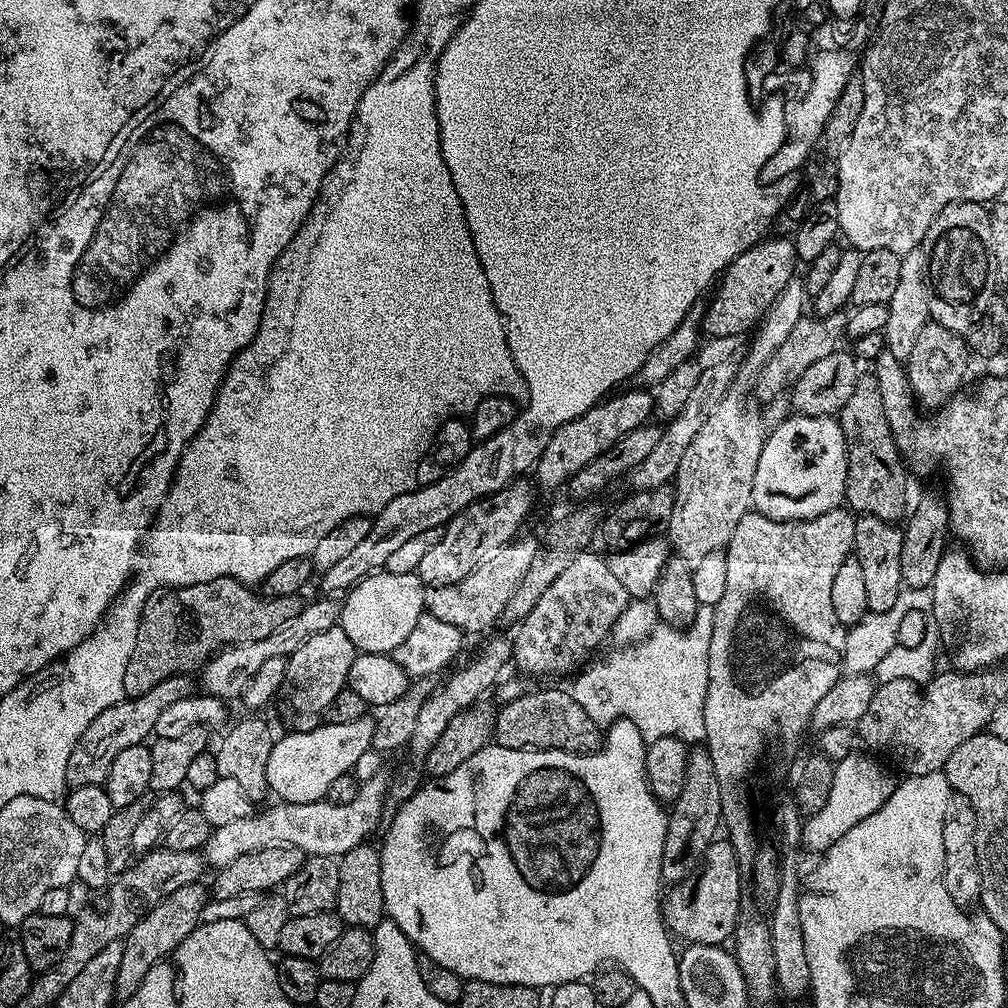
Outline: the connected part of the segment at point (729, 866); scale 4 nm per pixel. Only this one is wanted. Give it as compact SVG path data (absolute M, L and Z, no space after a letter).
M724 838L713 840L695 873L675 885L669 891L672 892L669 896L667 893L663 897L664 927L677 941L680 939L688 944L727 945L735 937L736 921L742 915L740 875L742 869L732 845Z

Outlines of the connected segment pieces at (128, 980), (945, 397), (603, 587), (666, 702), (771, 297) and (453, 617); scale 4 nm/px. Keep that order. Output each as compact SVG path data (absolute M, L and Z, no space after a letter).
M197 882L190 886L181 886L174 890L174 894L166 894L158 906L154 906L142 919L129 930L122 943L122 962L118 965L118 982L116 983L116 1000L123 1002L131 998L134 990L142 986L142 978L150 974L150 970L159 962L171 957L172 952L195 930L200 923L200 915L204 905L208 903L210 896L205 885Z
M931 322L922 326L922 330L918 330L918 338L914 338L914 350L910 350L906 361L908 384L912 387L915 403L928 410L947 404L961 391L960 383L968 372L968 356L970 349L961 333Z
M589 550L583 552L578 558L574 558L574 562L570 562L570 567L564 571L560 577L550 585L550 590L546 590L546 594L542 594L542 598L538 598L538 606L534 606L534 610L530 610L530 614L521 620L516 636L514 635L514 641L512 643L512 660L514 664L517 664L522 671L528 676L564 676L567 672L575 673L577 670L583 669L585 665L593 659L592 652L596 652L603 646L604 640L606 641L612 635L612 629L615 628L618 618L626 610L626 606L630 602L630 597L626 586L622 586L622 582L618 582L618 578L614 578L614 573L610 571L607 559L603 555L595 556L595 551Z
M701 604L696 612L696 622L687 628L657 626L640 643L617 651L620 652L617 656L610 657L602 664L593 663L585 667L570 685L574 702L578 702L578 706L582 706L582 710L586 710L586 714L590 714L590 718L594 718L594 722L601 726L610 726L615 720L629 720L638 726L646 742L673 736L686 741L689 746L699 745L706 734L704 707L708 689L708 651L713 611L713 605Z
M764 238L745 247L734 258L734 262L730 262L724 269L719 277L718 287L711 293L712 301L704 312L704 320L702 316L702 328L707 335L709 332L724 340L727 336L751 333L775 302L776 296L782 294L782 290L786 290L788 283L797 275L795 243L788 238L770 239Z
M521 535L515 542L502 546L498 554L493 554L487 562L482 562L478 570L473 570L462 578L462 582L454 582L450 586L425 587L424 611L434 614L441 622L450 622L450 626L458 626L461 632L484 632L495 620L504 615L510 598L526 578L526 570L530 570L530 562L534 562L534 554L538 554L540 541L534 535Z

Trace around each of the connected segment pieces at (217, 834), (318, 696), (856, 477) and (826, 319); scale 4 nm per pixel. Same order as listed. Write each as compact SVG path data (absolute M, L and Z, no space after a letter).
M383 770L361 783L356 796L345 804L331 804L327 798L305 804L276 802L273 808L264 808L261 812L259 809L251 816L213 828L210 838L204 843L202 855L216 870L230 866L230 862L242 858L242 854L254 854L267 848L297 848L308 856L339 858L371 837L368 835L375 830L384 812L389 783L389 773Z
M340 626L326 630L326 634L309 638L304 645L298 646L298 650L294 650L294 654L290 657L287 683L282 689L282 698L284 696L285 702L292 704L293 710L300 712L301 718L304 719L294 724L295 731L310 731L314 724L308 719L315 712L316 715L323 713L324 708L330 706L334 698L338 698L338 694L346 686L348 671L357 655L354 642L346 636L346 632Z
M861 375L854 394L838 414L838 430L844 436L843 499L847 507L860 516L903 521L906 516L904 487L908 484L908 476L904 473L906 464L896 444L896 436L890 430L886 406L882 406L882 390L878 390L875 375Z
M841 311L822 317L815 314L801 315L793 329L790 330L789 337L782 342L781 346L778 346L778 350L770 356L766 365L755 377L755 399L765 402L764 400L778 399L783 392L785 395L811 363L818 362L819 359L826 358L827 354L837 351L838 342L845 337L846 333L847 315Z

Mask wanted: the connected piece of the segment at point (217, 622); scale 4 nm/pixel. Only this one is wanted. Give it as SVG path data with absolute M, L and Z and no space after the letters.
M214 578L185 588L153 592L140 615L134 654L126 662L125 697L141 696L166 678L203 669L222 648L270 638L290 618L302 614L305 603L303 595L265 596L234 578Z

